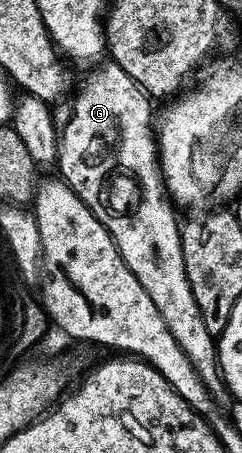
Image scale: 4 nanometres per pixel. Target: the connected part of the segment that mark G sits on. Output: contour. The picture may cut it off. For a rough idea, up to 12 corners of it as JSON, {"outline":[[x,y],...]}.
{"outline":[[103,61],[53,111],[58,174],[212,393],[153,100]]}

